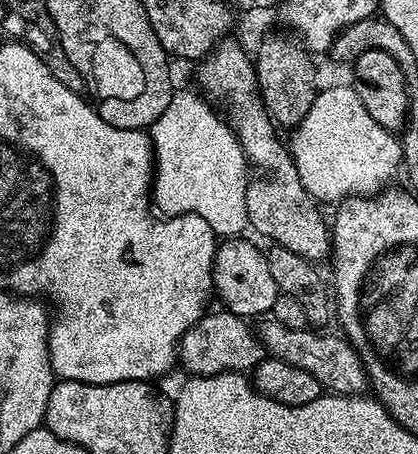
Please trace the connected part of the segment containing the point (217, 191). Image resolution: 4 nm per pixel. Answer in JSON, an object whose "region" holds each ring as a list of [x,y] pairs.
{"region":[[[177,90],[166,105],[162,117],[158,117],[158,121],[150,128],[154,148],[154,178],[150,184],[150,199],[161,216],[197,215],[206,221],[206,225],[210,225],[217,237],[236,237],[243,232],[240,230],[248,227],[248,156],[236,140],[236,132],[232,130],[229,120],[221,112],[220,116],[215,111],[217,108],[203,94],[193,91]]]}

